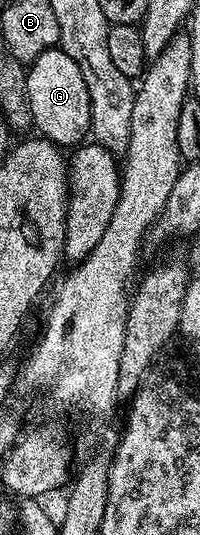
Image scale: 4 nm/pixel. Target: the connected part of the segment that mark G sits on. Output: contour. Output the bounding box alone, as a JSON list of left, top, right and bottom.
[27,48,91,147]

